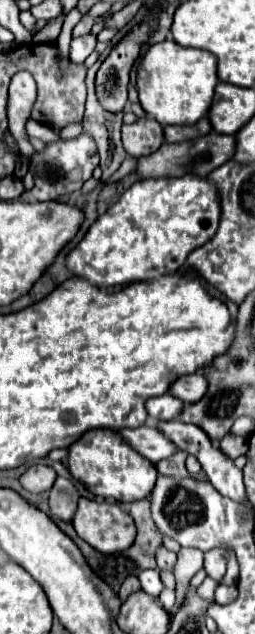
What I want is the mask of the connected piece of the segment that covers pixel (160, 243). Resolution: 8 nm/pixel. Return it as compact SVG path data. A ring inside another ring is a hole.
M187 174L187 178L145 178L99 216L67 256L67 266L97 286L153 280L179 270L191 250L203 246L215 234L219 216L219 194L207 178L195 178L195 174Z

